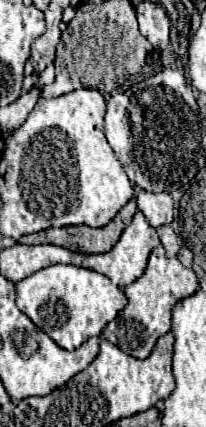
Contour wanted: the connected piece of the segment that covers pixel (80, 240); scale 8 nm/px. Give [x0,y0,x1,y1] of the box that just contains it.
[18,216,124,254]

